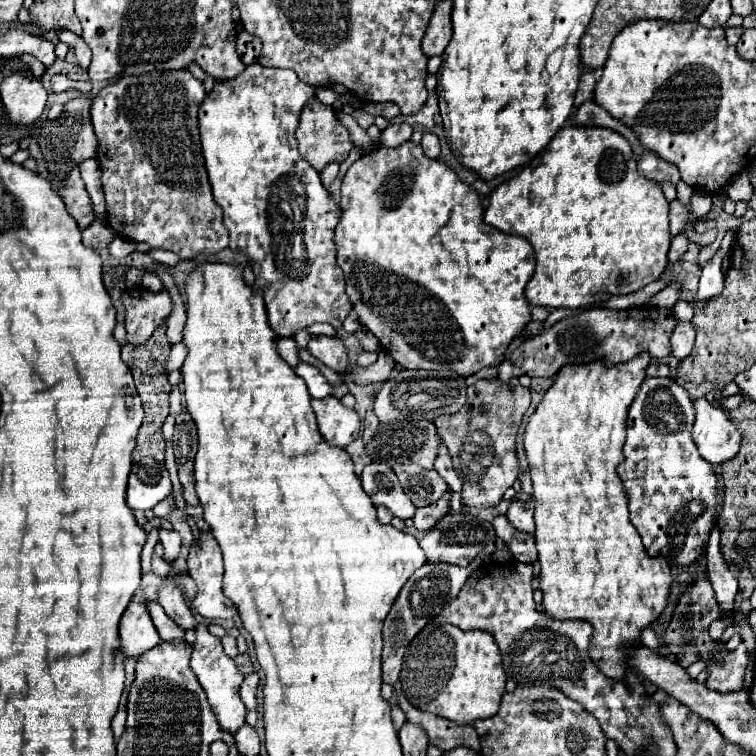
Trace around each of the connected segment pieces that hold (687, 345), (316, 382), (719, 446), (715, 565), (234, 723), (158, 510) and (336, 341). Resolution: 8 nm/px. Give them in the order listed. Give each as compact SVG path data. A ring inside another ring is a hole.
M679 321L671 333L671 353L677 359L685 359L695 343L695 329L689 321Z
M299 363L299 365L295 367L295 373L305 379L305 383L307 383L307 387L309 387L309 393L311 393L313 399L323 399L323 397L327 397L327 395L335 395L335 397L341 399L345 393L350 392L344 384L338 388L332 388L332 386L325 381L325 377L323 377L313 365L309 365L309 363Z
M705 397L699 401L693 401L695 409L695 423L693 423L693 441L699 449L699 455L705 457L705 461L719 465L739 451L739 431L733 427L729 415L711 405Z
M715 525L709 537L709 545L707 545L707 575L709 581L715 589L715 597L721 605L723 615L727 615L733 607L733 601L739 593L739 583L737 577L731 575L729 565L723 559L723 551L721 551L721 527Z
M197 625L195 627L197 631L197 641L193 643L193 655L191 655L191 669L193 673L197 675L201 687L205 689L207 693L207 699L209 699L209 705L213 709L213 715L217 717L219 725L229 731L229 733L237 733L237 729L245 723L245 715L247 715L247 709L239 697L239 687L241 687L241 681L245 679L239 669L235 667L235 661L229 659L221 647L221 639L219 637L213 637L209 631L207 631L207 625Z
M171 493L167 499L163 499L163 501L153 509L153 513L155 513L157 517L167 517L173 507L175 507L175 497L173 497L173 493Z
M327 335L313 337L309 341L309 353L339 375L347 373L349 369L349 355L339 337L327 337Z

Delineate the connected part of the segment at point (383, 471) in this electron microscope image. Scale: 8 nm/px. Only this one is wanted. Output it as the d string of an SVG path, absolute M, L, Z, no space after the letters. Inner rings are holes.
M385 463L365 465L359 479L375 507L383 505L399 519L409 519L415 515L415 505L403 493L393 469Z

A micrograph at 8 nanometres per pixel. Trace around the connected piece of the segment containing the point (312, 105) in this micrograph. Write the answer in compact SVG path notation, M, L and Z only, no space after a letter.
M315 97L311 101L307 101L307 105L303 107L303 113L301 113L299 127L297 127L297 133L295 135L297 135L297 141L299 141L299 153L301 153L301 157L315 171L321 171L331 161L343 161L349 155L351 147L353 147L353 143L349 139L349 133L339 123L333 107L319 103Z

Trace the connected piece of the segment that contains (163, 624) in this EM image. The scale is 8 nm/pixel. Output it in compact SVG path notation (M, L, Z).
M145 601L145 605L147 605L147 611L149 611L149 615L151 615L151 621L153 621L153 625L155 625L155 629L157 629L157 633L159 633L159 637L161 637L163 641L179 641L179 639L185 637L183 627L179 627L179 625L165 613L165 609L163 609L157 601Z

